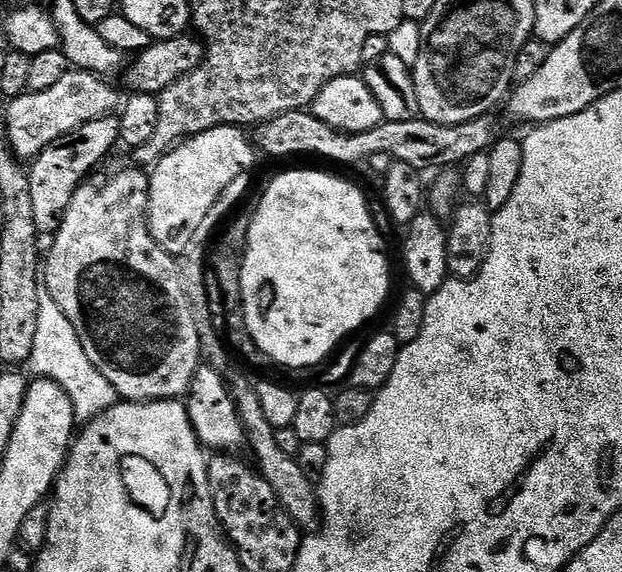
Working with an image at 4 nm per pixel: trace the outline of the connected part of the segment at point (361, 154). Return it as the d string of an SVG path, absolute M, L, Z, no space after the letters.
M294 109L291 113L276 115L271 121L262 122L253 130L252 141L261 152L263 149L270 157L327 157L328 160L335 161L338 165L354 165L357 161L369 162L372 155L392 155L394 160L400 163L408 163L408 167L416 167L420 171L427 171L426 169L446 171L451 167L461 166L468 159L472 159L472 155L487 152L500 140L504 133L502 121L494 116L493 112L489 112L482 117L459 125L432 123L422 120L421 116L413 117L407 121L387 121L383 119L376 127L372 127L368 131L345 133L339 129L334 129L328 123L324 123L312 111Z

